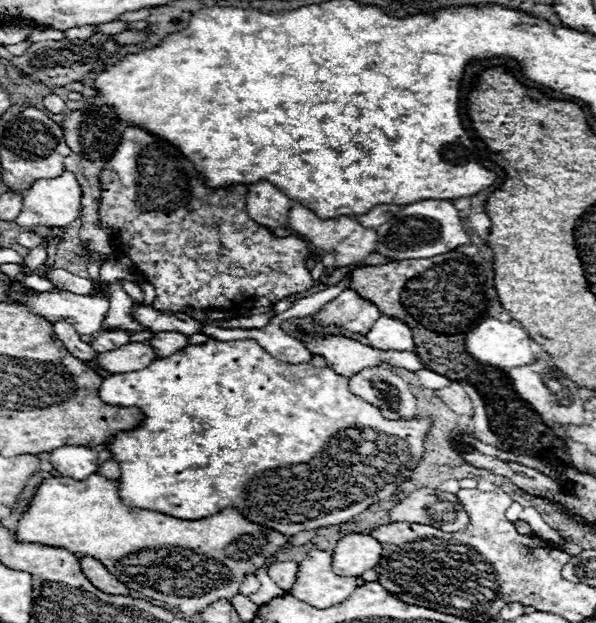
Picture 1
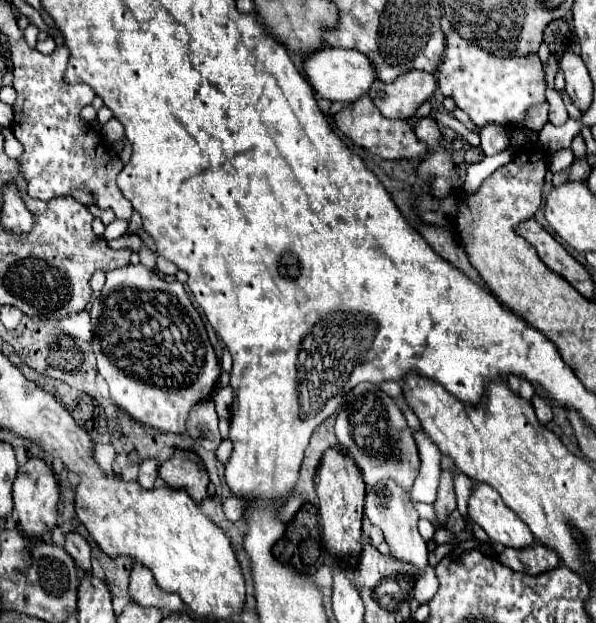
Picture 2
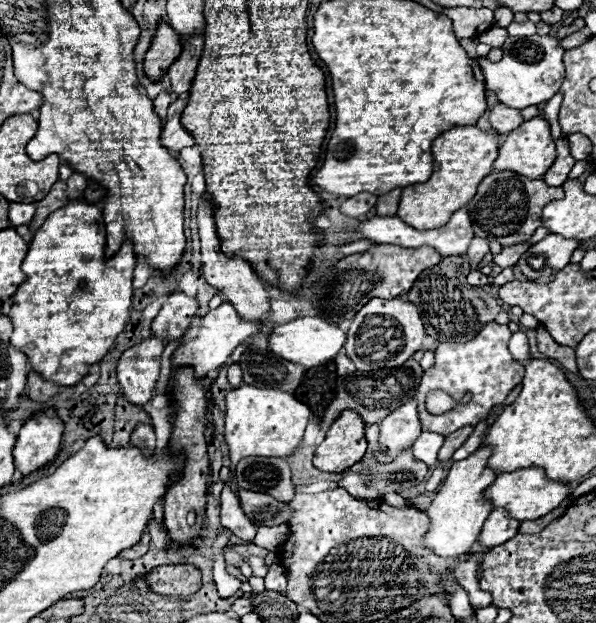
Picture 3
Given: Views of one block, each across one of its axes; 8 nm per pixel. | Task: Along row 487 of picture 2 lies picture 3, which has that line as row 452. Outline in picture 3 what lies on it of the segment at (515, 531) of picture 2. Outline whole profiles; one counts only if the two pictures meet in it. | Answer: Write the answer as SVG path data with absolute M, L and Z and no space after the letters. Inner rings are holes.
M478 448L468 458L454 462L446 480L438 488L436 494L452 494L452 496L440 496L440 512L426 512L430 518L430 528L422 538L422 546L432 550L436 556L458 558L462 554L468 554L470 546L478 540L480 528L488 518L488 514L492 512L492 506L482 498L482 492L498 476L498 472L486 468L488 458L490 458L490 448L488 450Z

